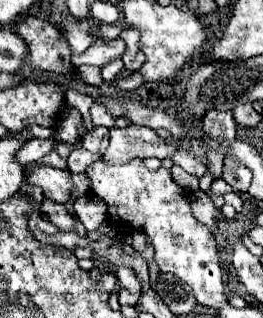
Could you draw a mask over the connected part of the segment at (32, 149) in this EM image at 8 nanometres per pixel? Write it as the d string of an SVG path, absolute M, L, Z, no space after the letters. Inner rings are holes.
M39 137L31 139L29 145L25 145L25 149L21 149L23 165L43 159L47 153L53 151L53 145L55 145L55 139L39 139Z

